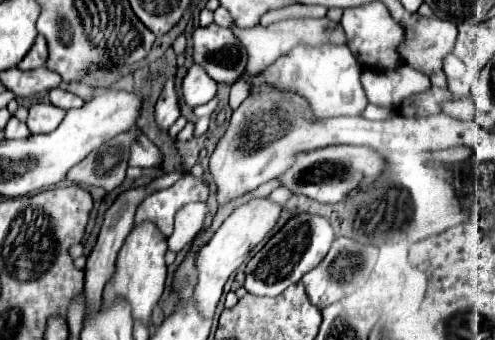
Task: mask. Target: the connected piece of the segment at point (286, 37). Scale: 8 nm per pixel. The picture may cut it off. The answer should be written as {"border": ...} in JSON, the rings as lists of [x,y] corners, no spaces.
{"border":[[[301,18],[301,20],[283,20],[283,22],[277,22],[277,24],[271,24],[271,26],[253,26],[253,28],[239,28],[239,26],[233,26],[231,28],[235,38],[239,38],[239,42],[247,48],[247,54],[249,54],[249,62],[247,62],[247,74],[255,74],[255,70],[263,70],[263,66],[269,66],[271,62],[275,62],[275,58],[283,56],[287,50],[291,50],[295,44],[299,42],[345,42],[345,34],[343,34],[343,28],[327,18],[319,18],[319,20],[313,20],[313,18]]]}

